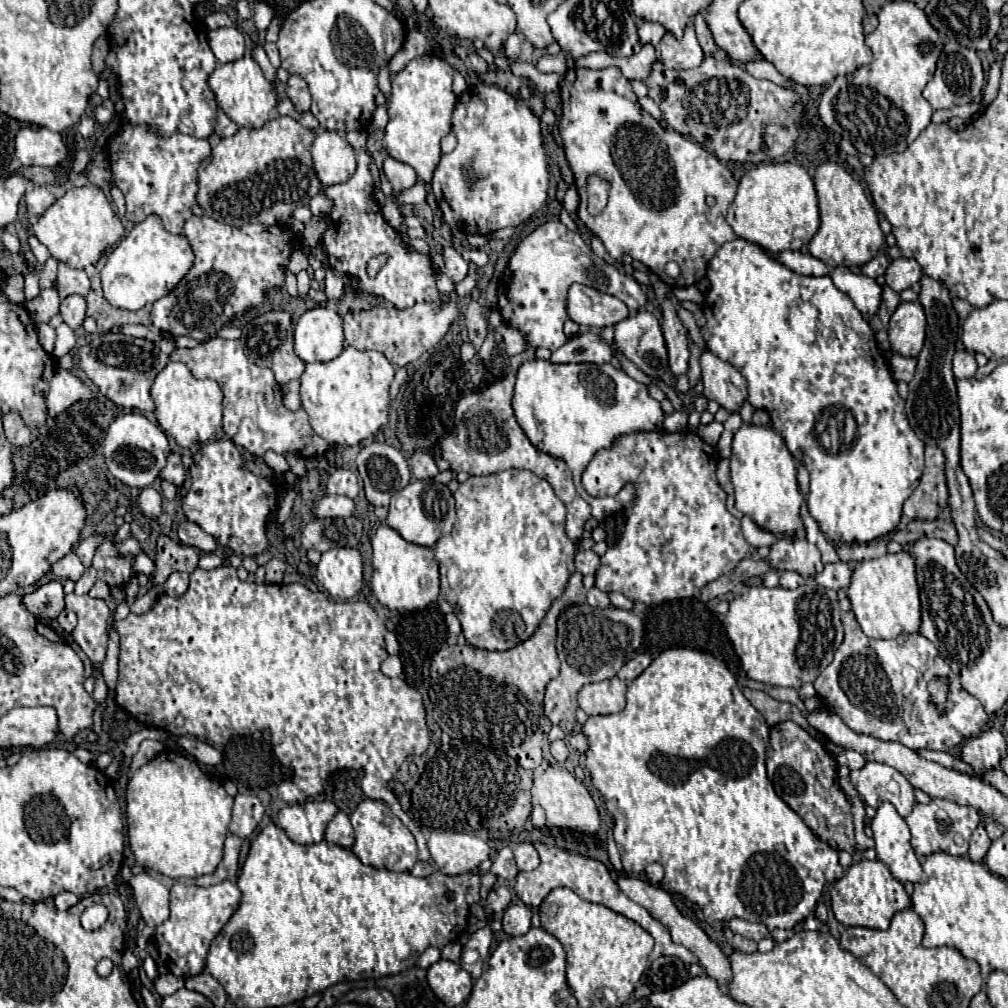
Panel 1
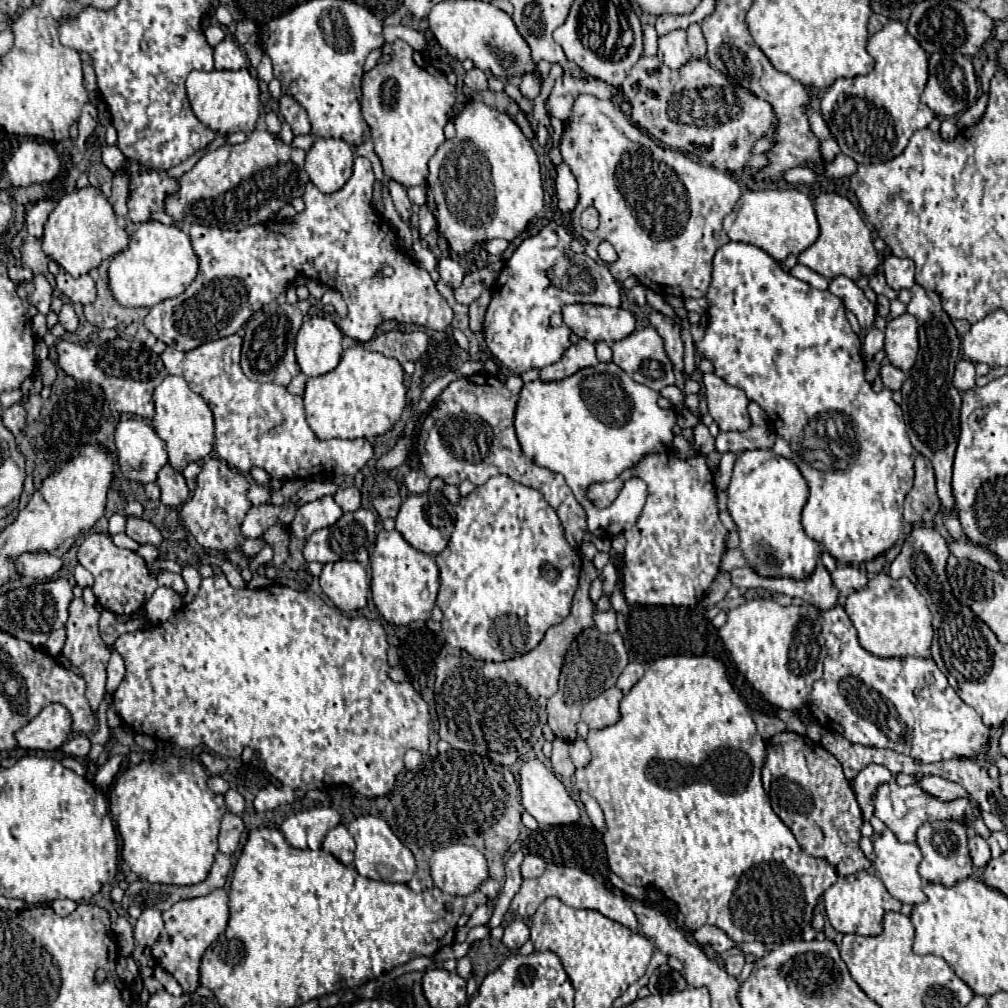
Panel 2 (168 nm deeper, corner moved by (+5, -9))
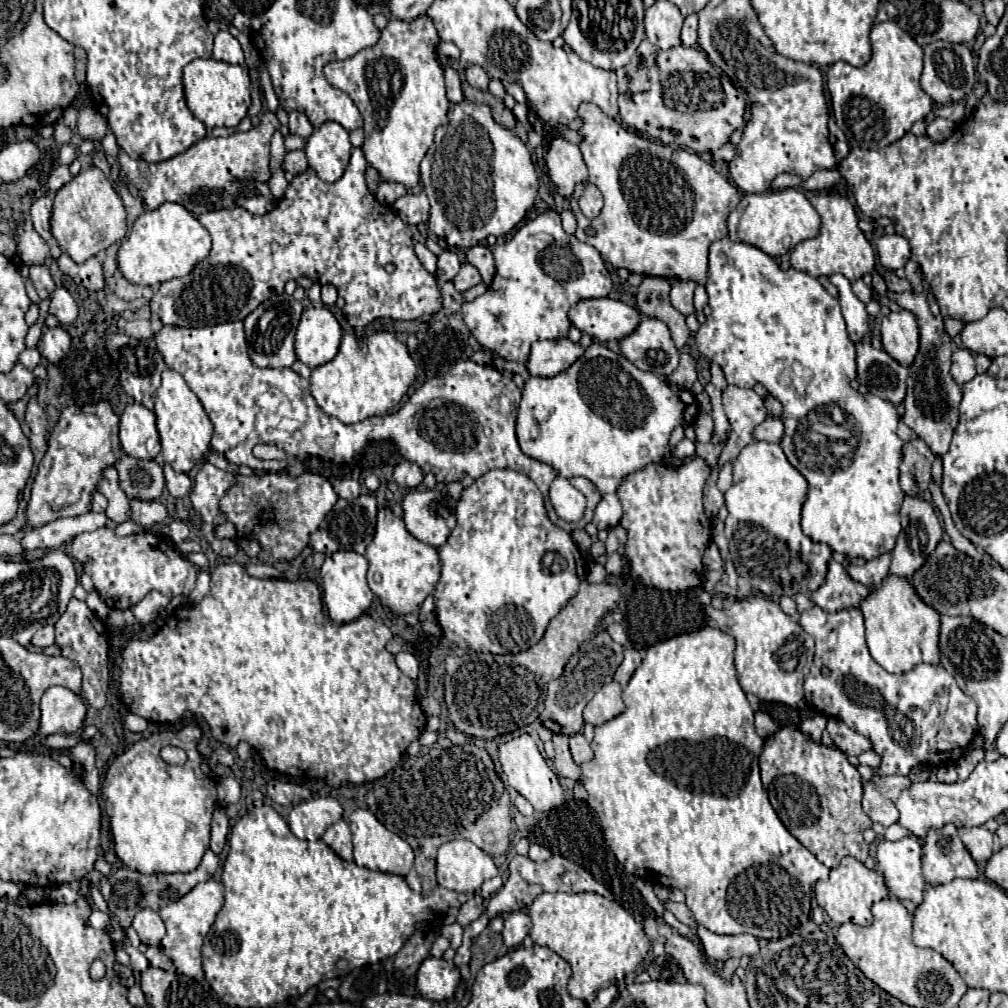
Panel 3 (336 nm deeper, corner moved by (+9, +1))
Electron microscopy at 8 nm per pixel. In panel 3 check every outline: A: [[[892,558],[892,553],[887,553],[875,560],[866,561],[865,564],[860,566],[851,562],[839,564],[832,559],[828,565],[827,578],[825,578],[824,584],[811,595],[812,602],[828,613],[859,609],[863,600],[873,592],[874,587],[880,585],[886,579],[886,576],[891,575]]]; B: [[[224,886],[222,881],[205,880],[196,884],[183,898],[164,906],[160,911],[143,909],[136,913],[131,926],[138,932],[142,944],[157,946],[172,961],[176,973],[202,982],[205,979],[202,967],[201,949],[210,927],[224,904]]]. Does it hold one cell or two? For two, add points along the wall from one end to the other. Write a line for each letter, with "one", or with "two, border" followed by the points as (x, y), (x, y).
A: two, border (845, 564), (844, 567), (849, 575), (857, 581), (873, 587)
B: two, border (159, 911), (159, 917), (164, 924), (165, 930), (159, 946)

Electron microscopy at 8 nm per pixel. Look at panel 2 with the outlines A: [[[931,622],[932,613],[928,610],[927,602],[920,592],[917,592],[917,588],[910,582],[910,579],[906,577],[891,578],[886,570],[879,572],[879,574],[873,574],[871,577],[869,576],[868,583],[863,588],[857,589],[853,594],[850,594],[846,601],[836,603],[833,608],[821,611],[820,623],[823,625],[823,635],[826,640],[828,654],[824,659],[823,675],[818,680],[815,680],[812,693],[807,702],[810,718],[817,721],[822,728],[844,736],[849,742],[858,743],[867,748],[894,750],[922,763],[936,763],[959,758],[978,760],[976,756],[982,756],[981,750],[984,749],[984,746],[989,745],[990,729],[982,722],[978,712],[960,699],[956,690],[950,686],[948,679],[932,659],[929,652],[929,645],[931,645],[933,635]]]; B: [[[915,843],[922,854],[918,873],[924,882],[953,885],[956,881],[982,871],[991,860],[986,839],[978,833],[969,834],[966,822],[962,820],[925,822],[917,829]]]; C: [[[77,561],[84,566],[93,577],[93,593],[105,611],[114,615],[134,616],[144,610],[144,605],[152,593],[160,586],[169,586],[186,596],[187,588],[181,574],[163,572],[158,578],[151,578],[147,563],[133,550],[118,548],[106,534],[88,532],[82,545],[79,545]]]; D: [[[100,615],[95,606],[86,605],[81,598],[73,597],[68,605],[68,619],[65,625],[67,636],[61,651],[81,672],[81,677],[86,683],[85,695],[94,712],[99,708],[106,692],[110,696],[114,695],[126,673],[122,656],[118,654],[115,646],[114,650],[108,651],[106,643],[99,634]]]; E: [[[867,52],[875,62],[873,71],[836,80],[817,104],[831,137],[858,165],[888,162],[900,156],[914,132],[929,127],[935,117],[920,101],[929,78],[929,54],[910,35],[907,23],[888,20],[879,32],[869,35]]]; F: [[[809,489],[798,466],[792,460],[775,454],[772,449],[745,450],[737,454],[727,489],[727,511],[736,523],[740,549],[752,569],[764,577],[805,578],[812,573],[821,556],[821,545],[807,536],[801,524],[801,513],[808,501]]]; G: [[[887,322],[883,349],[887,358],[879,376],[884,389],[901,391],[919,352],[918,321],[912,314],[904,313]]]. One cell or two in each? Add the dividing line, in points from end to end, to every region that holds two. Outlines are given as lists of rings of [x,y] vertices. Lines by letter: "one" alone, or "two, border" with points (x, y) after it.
A: two, border (842, 602), (858, 642), (871, 653), (881, 657), (930, 657)
B: two, border (968, 833), (966, 846), (972, 865), (977, 870)
C: one
D: two, border (110, 651), (105, 665), (106, 691)
E: one
F: one
G: two, border (886, 360), (897, 367), (907, 372)

